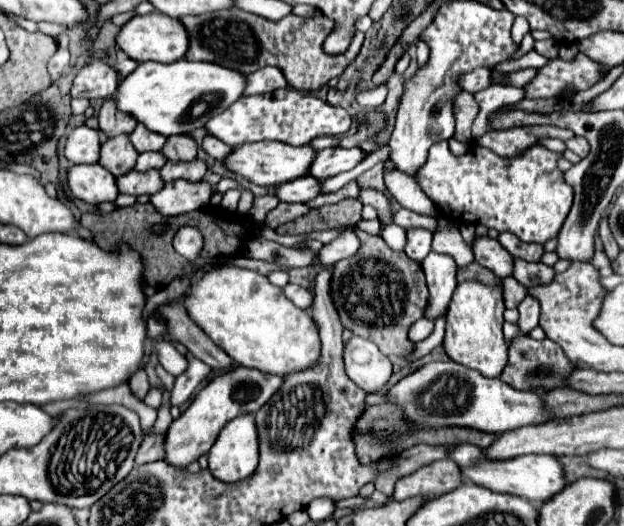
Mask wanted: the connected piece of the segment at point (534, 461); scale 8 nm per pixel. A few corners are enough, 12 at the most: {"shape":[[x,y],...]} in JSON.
{"shape":[[475,445],[449,457],[463,475],[537,505],[567,485],[553,455],[487,461]]}

